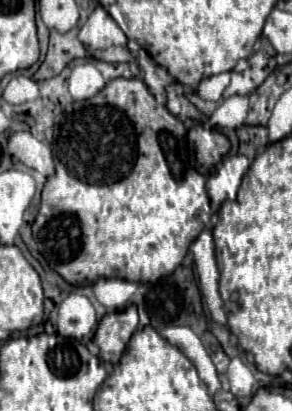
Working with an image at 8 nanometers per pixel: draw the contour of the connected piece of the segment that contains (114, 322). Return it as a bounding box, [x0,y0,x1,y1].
[94,305,138,363]

